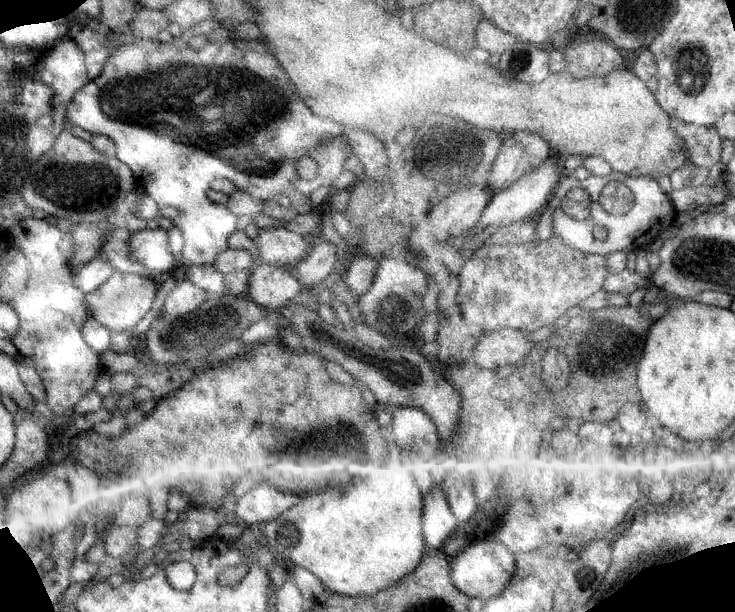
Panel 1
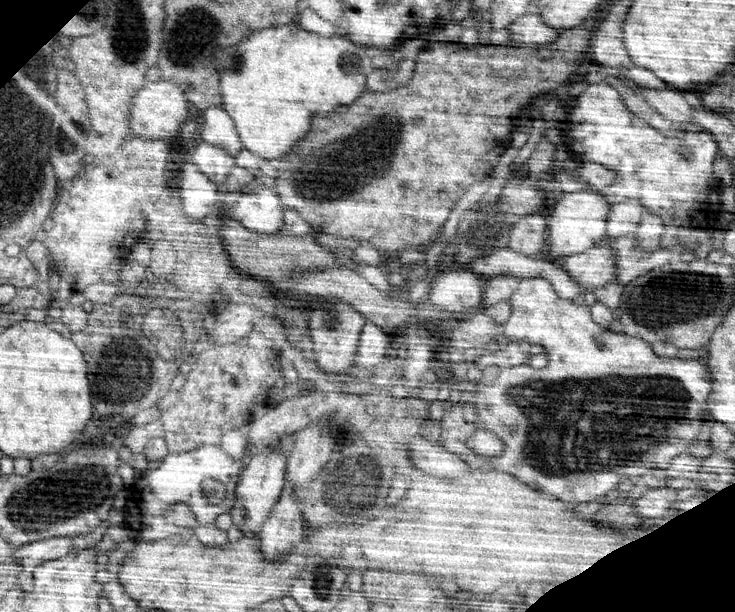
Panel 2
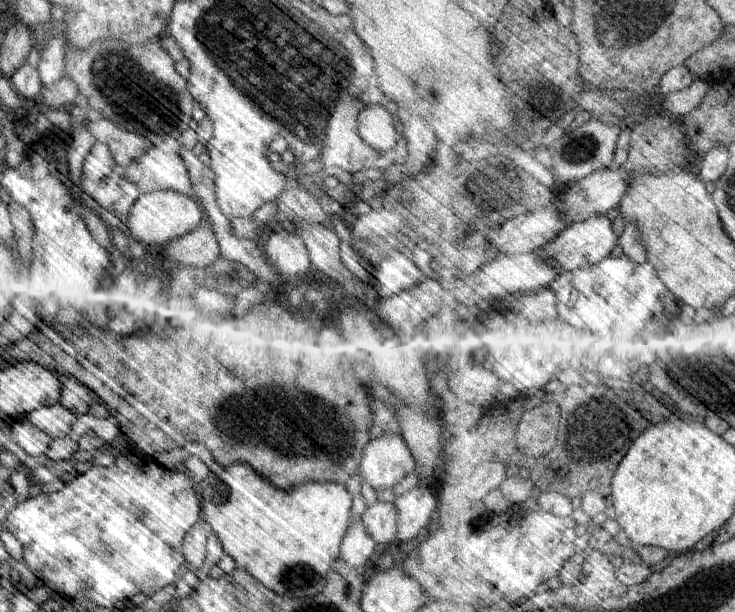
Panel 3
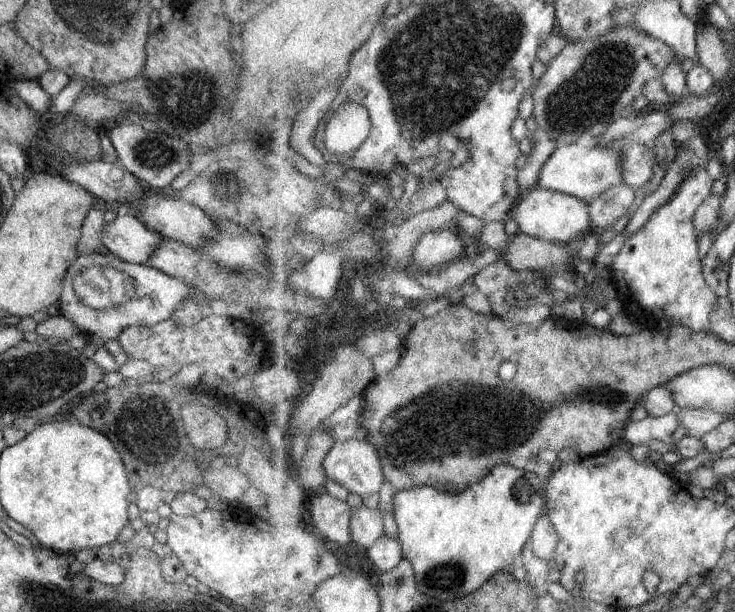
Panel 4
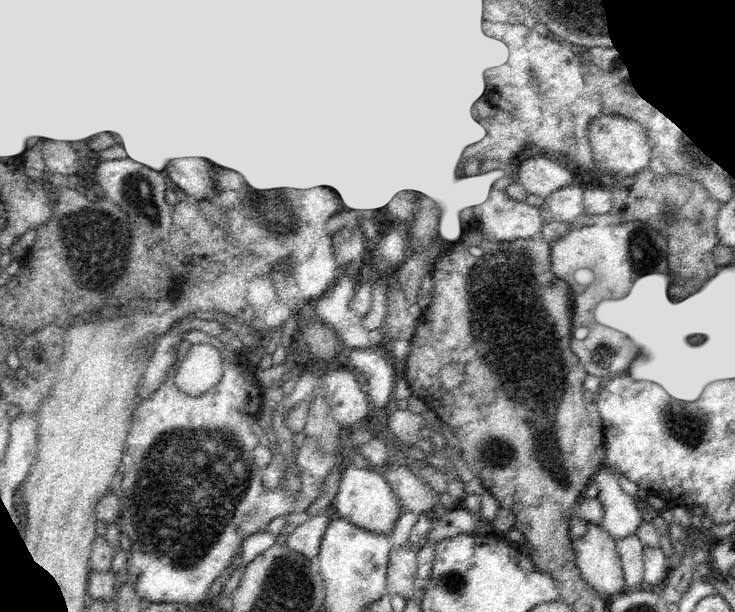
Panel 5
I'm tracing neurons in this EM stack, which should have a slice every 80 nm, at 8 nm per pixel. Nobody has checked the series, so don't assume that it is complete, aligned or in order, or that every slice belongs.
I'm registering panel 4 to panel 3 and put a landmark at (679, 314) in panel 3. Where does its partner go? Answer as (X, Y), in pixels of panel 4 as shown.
(47, 313)

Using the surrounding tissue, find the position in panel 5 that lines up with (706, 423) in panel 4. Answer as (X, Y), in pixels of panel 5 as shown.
(630, 551)

